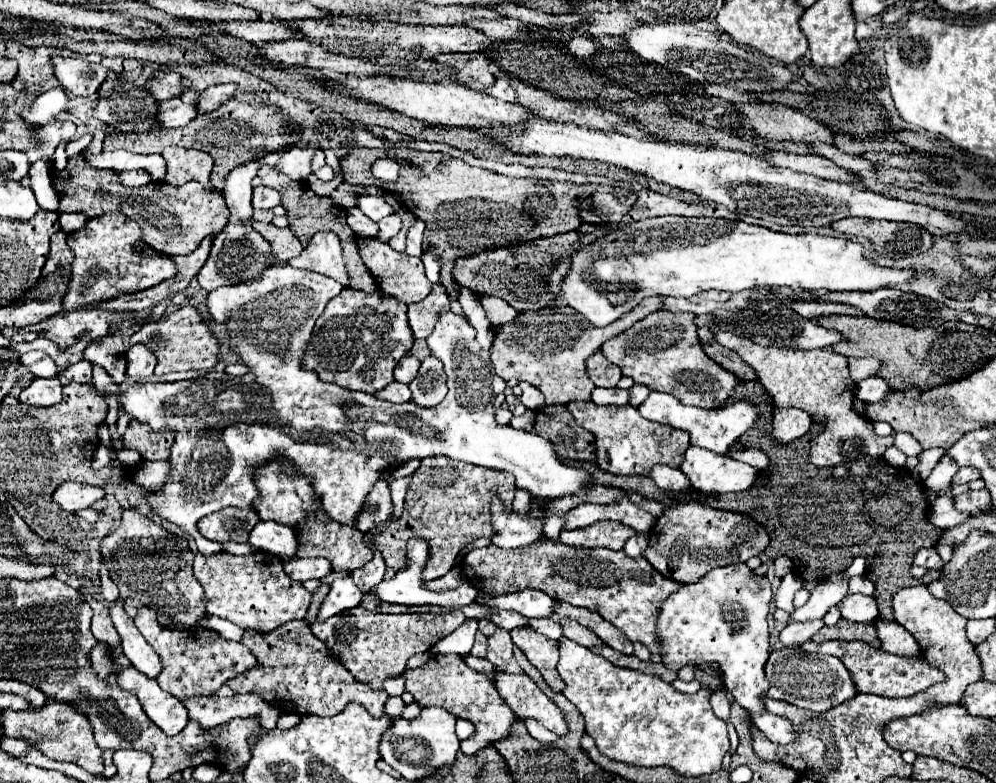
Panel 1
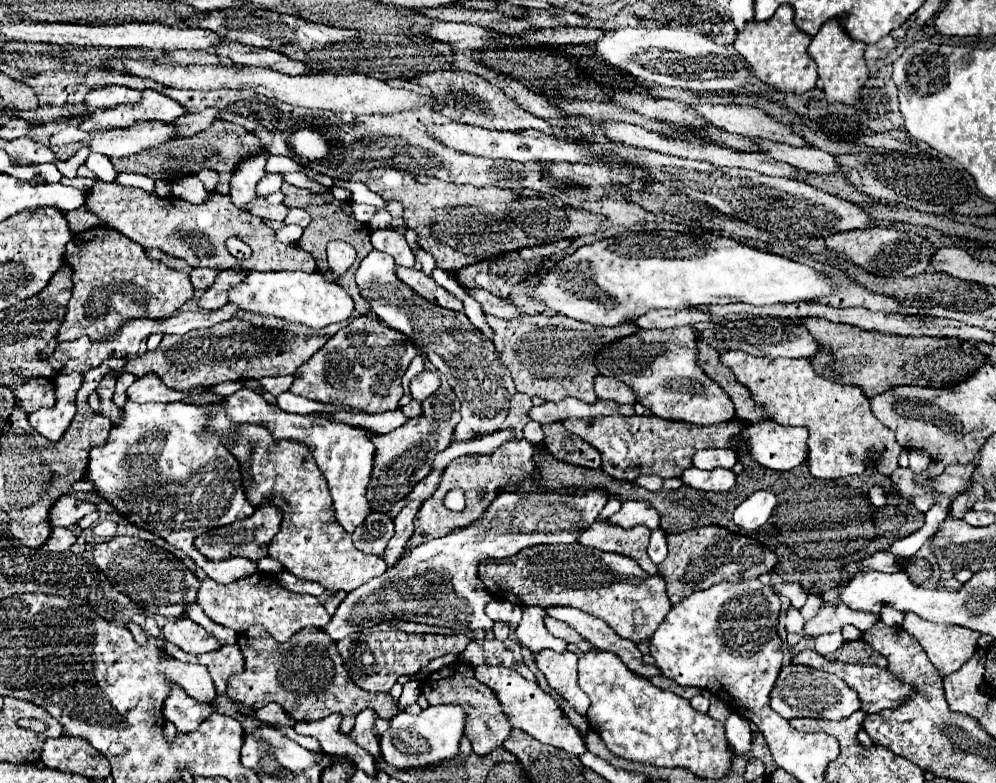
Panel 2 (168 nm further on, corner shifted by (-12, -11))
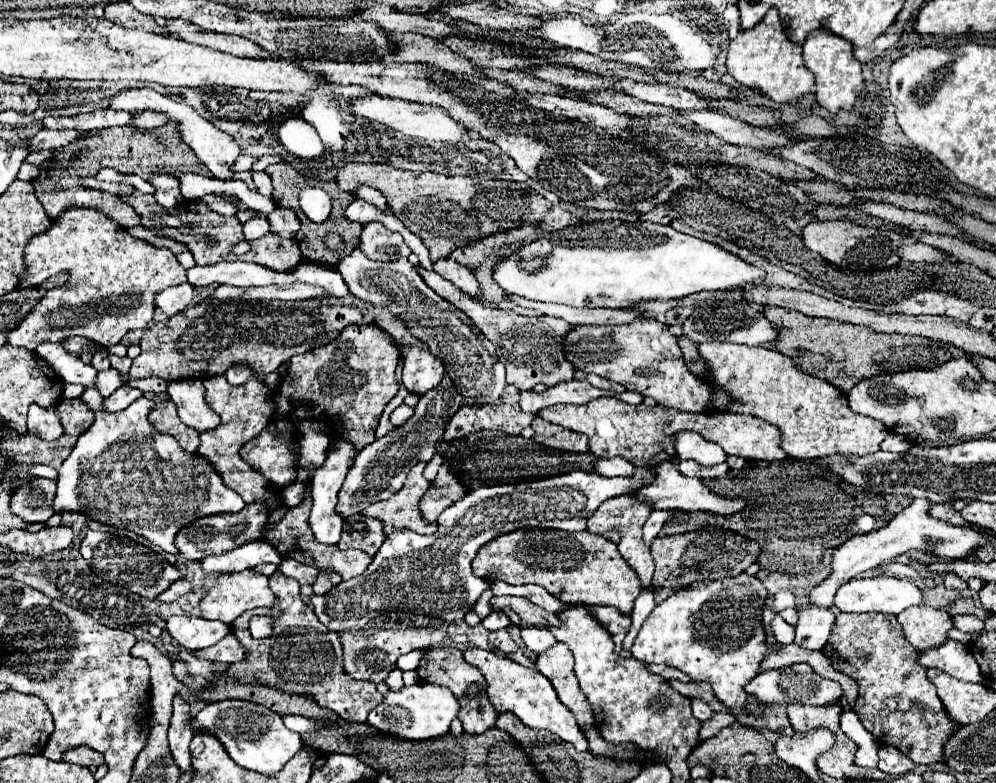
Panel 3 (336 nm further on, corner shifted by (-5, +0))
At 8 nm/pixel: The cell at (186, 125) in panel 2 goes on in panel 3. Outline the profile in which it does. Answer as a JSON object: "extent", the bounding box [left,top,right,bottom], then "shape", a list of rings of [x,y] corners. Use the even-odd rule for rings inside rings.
{"extent":[131,111,169,129],"shape":[[[157,111],[137,113],[137,117],[131,121],[131,125],[139,127],[139,129],[153,129],[153,127],[161,127],[165,123],[169,123],[169,119],[163,113],[157,113]]]}

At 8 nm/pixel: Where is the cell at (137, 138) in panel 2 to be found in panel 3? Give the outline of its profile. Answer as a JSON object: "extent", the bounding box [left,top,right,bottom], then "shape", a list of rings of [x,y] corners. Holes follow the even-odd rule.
{"extent":[29,129,89,151],"shape":[[[41,129],[35,137],[29,139],[29,149],[31,151],[41,151],[41,149],[61,149],[77,139],[87,137],[89,131],[79,131],[79,129]]]}

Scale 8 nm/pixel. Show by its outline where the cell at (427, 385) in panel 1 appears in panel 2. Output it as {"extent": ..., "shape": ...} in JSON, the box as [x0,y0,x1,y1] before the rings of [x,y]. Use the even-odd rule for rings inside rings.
{"extent":[368,384,460,512],"shape":[[[442,384],[430,398],[422,402],[422,414],[410,418],[402,428],[384,436],[372,436],[376,444],[376,460],[372,480],[368,482],[370,512],[388,512],[398,500],[408,496],[412,488],[430,474],[436,454],[452,444],[452,432],[460,422],[460,400],[450,386]]]}

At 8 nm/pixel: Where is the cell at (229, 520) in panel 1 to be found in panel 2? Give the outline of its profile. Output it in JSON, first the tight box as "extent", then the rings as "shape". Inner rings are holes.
{"extent":[194,504,282,562],"shape":[[[264,504],[264,508],[256,508],[256,512],[242,522],[234,522],[228,526],[220,526],[216,530],[202,532],[194,540],[194,544],[196,544],[196,550],[202,552],[202,556],[206,556],[208,560],[214,560],[214,562],[228,560],[234,556],[242,556],[248,560],[260,560],[268,552],[268,542],[280,530],[280,520],[282,520],[282,516],[280,516],[278,508],[272,508],[272,504]]]}

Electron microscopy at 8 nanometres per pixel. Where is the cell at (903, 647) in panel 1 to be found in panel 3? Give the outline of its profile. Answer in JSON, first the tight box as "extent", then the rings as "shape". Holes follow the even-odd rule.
{"extent":[827,613,959,765],"shape":[[[839,613],[835,629],[827,641],[833,649],[839,651],[843,661],[833,661],[835,669],[853,677],[859,683],[859,699],[853,711],[859,715],[863,727],[873,733],[881,745],[891,745],[903,751],[909,759],[921,765],[935,765],[945,761],[943,747],[949,737],[959,729],[959,725],[949,717],[941,699],[937,697],[935,685],[927,677],[927,667],[923,667],[917,657],[919,651],[905,639],[901,625],[895,617],[883,613]]]}

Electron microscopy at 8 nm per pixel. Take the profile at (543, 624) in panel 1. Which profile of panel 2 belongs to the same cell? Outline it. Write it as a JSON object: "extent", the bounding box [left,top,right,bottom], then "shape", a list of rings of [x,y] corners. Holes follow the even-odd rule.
{"extent":[516,606,566,652],"shape":[[[524,606],[524,618],[516,630],[516,636],[522,646],[526,646],[530,652],[542,652],[546,648],[554,652],[566,652],[566,642],[550,636],[548,630],[544,628],[544,618],[546,610],[540,606]]]}

